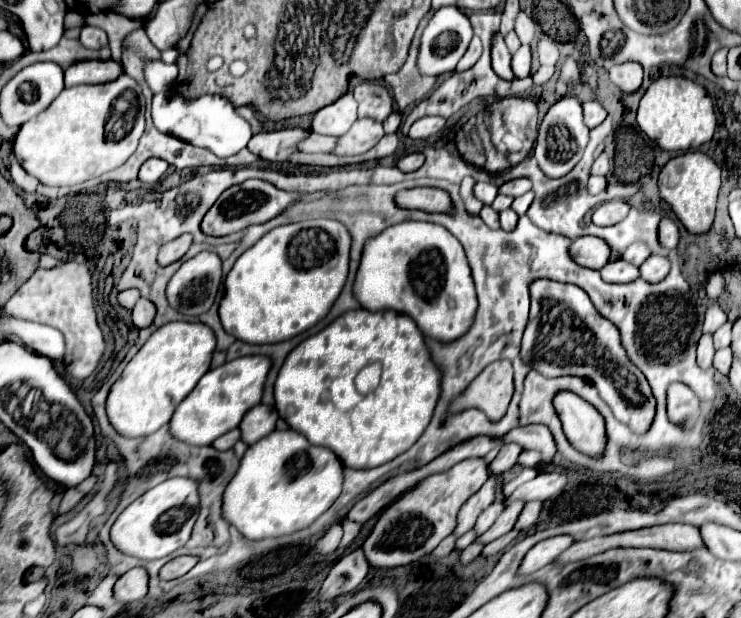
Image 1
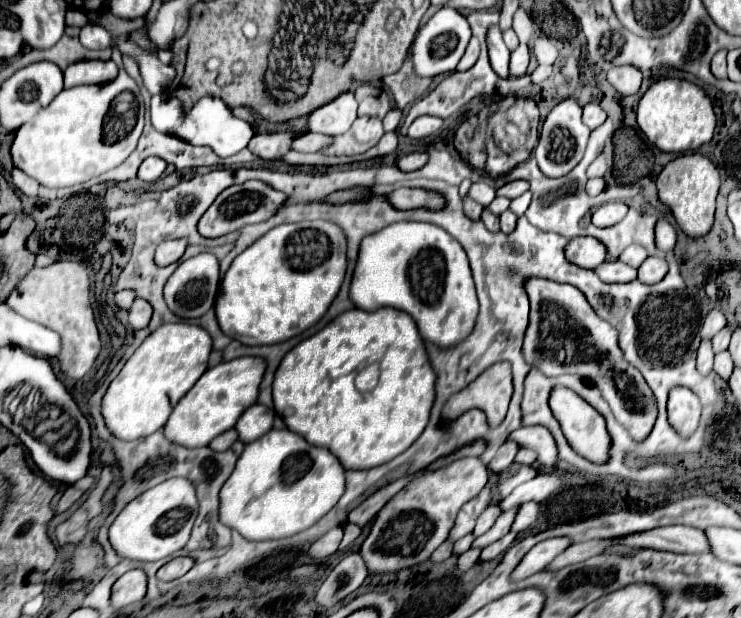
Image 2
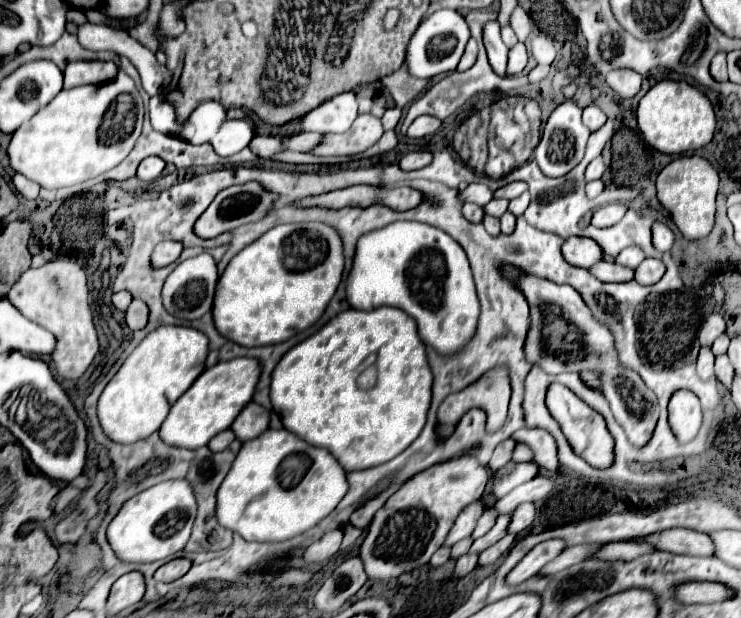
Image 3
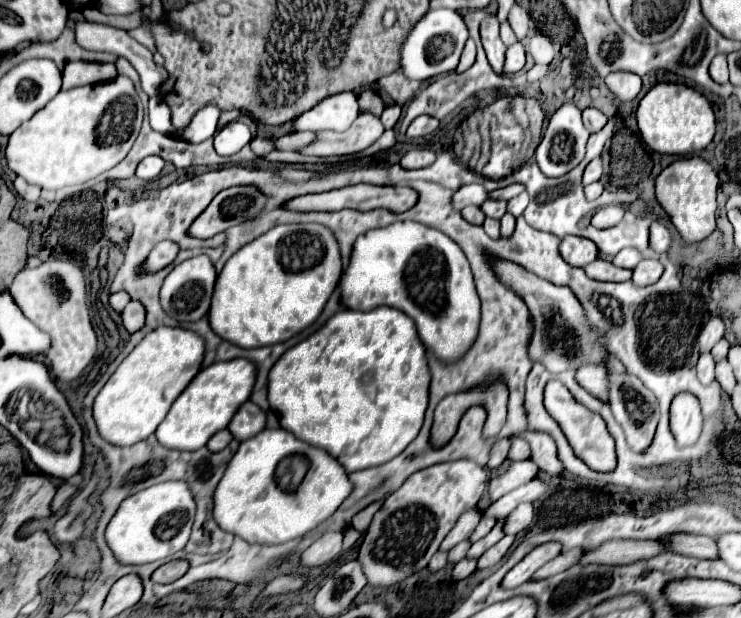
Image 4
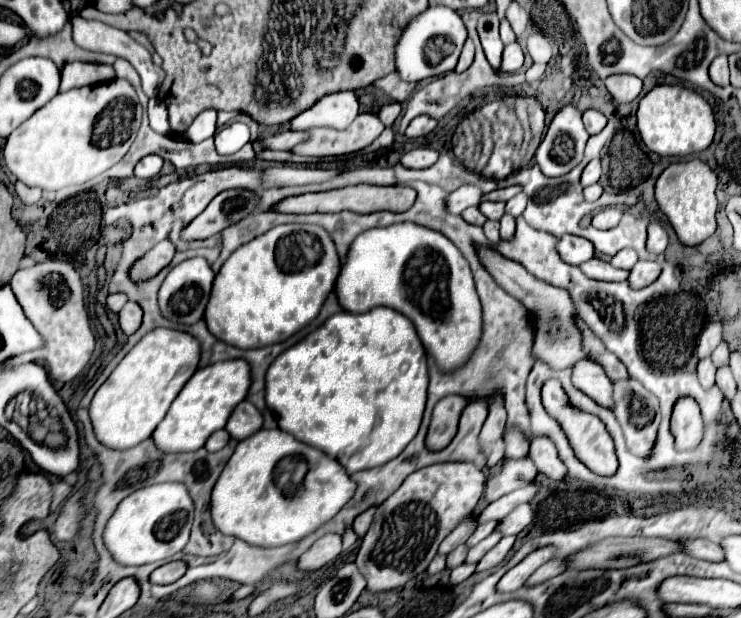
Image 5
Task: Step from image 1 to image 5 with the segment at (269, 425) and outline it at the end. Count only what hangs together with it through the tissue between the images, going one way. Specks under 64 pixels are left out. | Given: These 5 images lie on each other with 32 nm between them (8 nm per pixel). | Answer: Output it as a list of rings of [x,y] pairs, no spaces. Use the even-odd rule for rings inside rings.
[[[244,400],[240,402],[240,406],[236,406],[236,412],[232,412],[226,430],[234,440],[244,440],[254,432],[258,432],[262,428],[262,422],[264,422],[262,412],[254,404]]]

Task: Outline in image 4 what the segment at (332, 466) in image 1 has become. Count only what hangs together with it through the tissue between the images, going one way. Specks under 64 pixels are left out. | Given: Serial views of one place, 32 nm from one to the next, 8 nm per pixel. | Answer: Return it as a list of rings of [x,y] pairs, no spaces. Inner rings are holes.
[[[264,430],[260,436],[240,444],[214,496],[214,520],[226,532],[232,532],[252,544],[282,544],[304,536],[320,522],[336,512],[344,498],[352,492],[346,470],[322,448],[304,444],[288,430]]]

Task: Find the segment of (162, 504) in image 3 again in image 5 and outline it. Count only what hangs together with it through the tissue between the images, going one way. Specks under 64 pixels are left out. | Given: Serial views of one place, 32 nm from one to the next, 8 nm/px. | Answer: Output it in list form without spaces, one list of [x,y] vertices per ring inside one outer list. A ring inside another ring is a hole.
[[[182,482],[154,484],[140,492],[134,492],[124,502],[120,502],[106,524],[104,542],[112,552],[112,558],[124,566],[140,566],[156,560],[166,560],[186,546],[192,518],[194,502]]]

